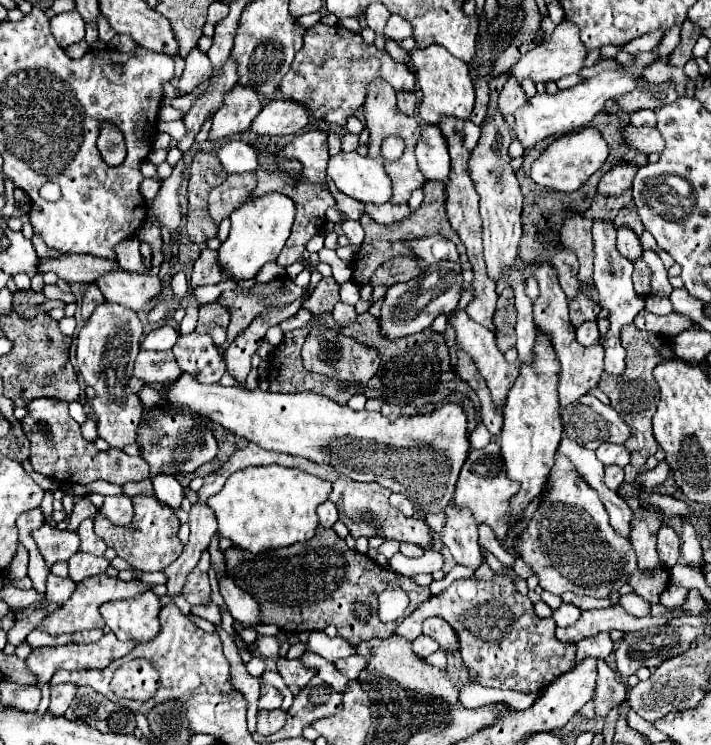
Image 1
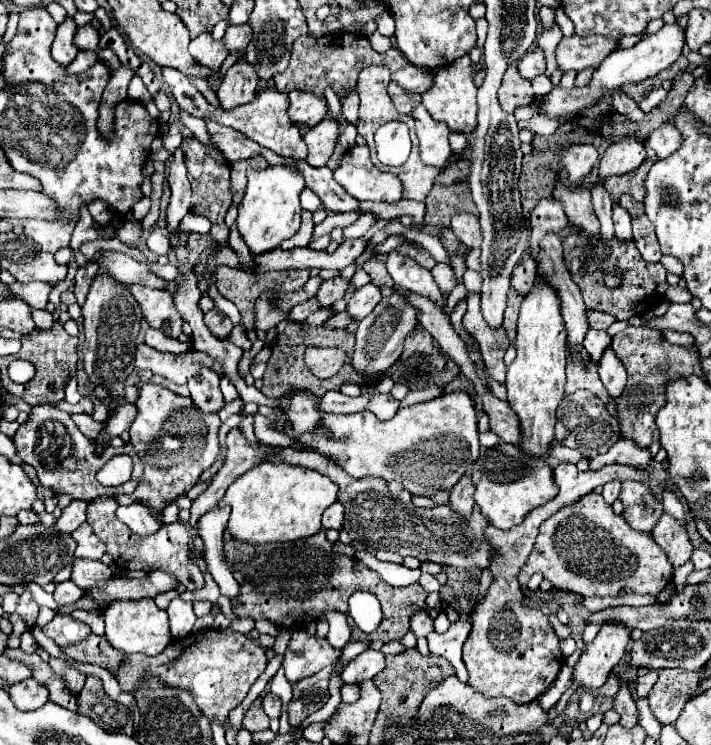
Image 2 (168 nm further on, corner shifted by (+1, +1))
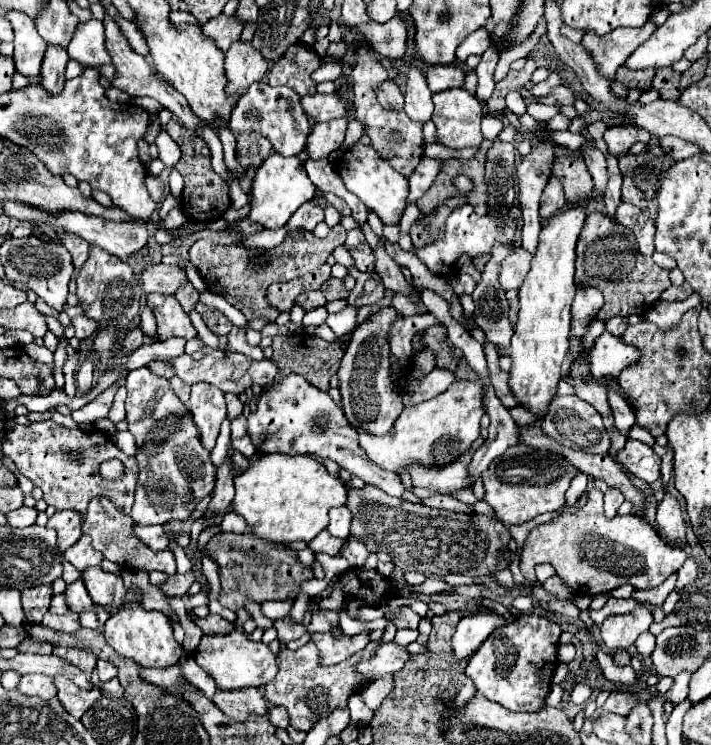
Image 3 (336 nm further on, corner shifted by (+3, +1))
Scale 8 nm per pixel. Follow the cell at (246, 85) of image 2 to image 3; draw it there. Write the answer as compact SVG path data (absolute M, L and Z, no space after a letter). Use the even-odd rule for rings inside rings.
M235 42L225 52L225 72L227 72L227 92L245 94L249 84L259 82L267 74L267 62L251 42Z

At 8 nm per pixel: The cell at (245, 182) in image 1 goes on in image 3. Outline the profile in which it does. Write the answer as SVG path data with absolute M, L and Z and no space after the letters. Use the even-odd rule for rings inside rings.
M241 132L237 136L237 160L241 166L249 166L265 160L271 154L271 142L259 132Z

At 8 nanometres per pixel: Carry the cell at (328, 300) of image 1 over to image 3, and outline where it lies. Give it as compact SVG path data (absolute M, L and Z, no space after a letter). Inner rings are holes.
M337 278L327 280L327 282L321 286L321 290L324 293L327 302L347 298L347 294L349 294L343 280L337 280Z

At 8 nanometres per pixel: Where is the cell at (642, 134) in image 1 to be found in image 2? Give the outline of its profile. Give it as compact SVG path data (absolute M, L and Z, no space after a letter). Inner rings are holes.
M663 124L661 128L653 130L651 136L647 138L647 146L653 148L659 158L671 156L671 152L675 152L679 144L681 144L681 136L673 124Z

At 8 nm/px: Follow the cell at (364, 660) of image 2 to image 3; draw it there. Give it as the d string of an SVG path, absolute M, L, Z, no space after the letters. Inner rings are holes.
M391 640L391 642L381 644L381 648L379 648L377 654L373 656L373 660L361 662L361 664L357 666L357 670L359 670L361 674L365 674L365 676L373 676L373 680L375 680L375 678L381 678L381 676L399 672L409 658L411 658L409 650L407 650L405 646L399 646L399 644L395 644L395 642Z

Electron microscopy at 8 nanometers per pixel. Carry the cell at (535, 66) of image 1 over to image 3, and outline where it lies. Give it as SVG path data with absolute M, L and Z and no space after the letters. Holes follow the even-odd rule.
M649 18L641 28L615 28L613 32L599 36L595 32L587 32L583 36L583 46L597 60L597 68L607 80L615 78L615 70L625 64L629 54L635 52L653 32L657 24Z

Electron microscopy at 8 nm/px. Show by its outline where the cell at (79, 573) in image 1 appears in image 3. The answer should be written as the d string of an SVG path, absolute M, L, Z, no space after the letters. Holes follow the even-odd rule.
M99 566L97 568L87 568L83 572L83 582L87 586L89 596L93 598L95 604L99 606L123 606L125 602L125 586L121 584L119 574L109 574L103 572Z

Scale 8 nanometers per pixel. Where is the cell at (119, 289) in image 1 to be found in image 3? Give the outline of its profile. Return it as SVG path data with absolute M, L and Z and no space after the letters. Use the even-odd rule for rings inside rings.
M149 294L147 304L153 308L157 318L157 334L161 340L167 340L171 336L181 336L185 340L191 340L197 336L195 326L189 320L189 314L181 308L175 296L161 296L161 294Z

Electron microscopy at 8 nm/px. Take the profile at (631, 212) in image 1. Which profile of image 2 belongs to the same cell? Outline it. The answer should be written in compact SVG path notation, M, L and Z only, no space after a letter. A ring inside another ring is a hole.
M621 196L621 198L619 198L619 204L621 204L633 218L637 218L637 216L643 214L643 204L641 204L641 202L635 202L631 196Z

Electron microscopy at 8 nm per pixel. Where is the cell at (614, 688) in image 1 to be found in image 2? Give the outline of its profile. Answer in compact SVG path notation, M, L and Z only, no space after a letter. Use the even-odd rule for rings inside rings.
M619 676L619 692L613 698L613 710L619 712L619 716L623 718L625 728L631 728L631 726L637 724L637 708L635 708L635 702L631 698L627 682L621 676Z

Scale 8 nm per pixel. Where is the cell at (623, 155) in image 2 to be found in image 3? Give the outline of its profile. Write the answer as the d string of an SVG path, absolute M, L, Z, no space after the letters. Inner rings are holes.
M611 126L605 132L605 142L611 156L621 156L629 152L629 146L635 142L647 142L651 138L649 132L645 132L643 128L637 126Z

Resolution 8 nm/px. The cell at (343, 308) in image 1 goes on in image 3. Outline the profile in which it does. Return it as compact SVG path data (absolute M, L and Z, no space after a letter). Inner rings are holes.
M321 306L321 308L315 308L315 310L305 312L303 316L303 326L319 326L319 324L323 324L326 319L327 310Z

